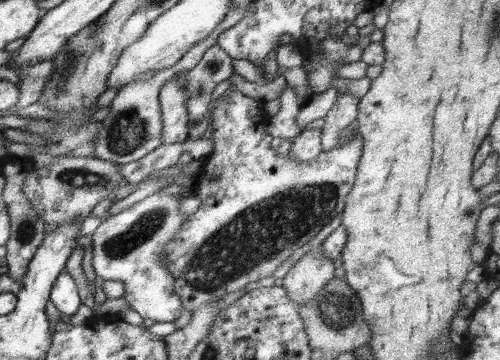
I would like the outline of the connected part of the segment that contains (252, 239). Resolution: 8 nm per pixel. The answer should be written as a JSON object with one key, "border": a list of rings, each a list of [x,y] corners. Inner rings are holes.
{"border":[[[232,90],[227,94],[223,94],[223,96],[218,99],[214,103],[211,111],[212,127],[210,127],[210,129],[212,129],[212,153],[203,160],[200,175],[197,175],[193,182],[190,183],[192,188],[191,193],[197,198],[200,198],[202,205],[200,205],[198,211],[189,215],[184,220],[184,223],[176,232],[176,235],[167,241],[163,249],[164,268],[172,274],[173,288],[179,295],[183,309],[190,311],[190,313],[194,313],[197,309],[204,307],[215,297],[222,297],[227,293],[238,291],[246,285],[250,285],[250,283],[255,283],[263,277],[272,276],[274,272],[278,270],[279,266],[291,257],[294,249],[302,247],[308,243],[311,238],[316,237],[316,234],[323,227],[326,227],[338,213],[344,210],[346,197],[348,197],[348,193],[352,190],[354,180],[357,176],[358,165],[362,155],[362,146],[364,146],[364,139],[362,139],[360,133],[358,133],[354,136],[354,140],[346,142],[344,146],[338,145],[335,149],[323,152],[308,164],[299,164],[298,160],[292,160],[292,158],[288,158],[288,155],[277,155],[277,151],[272,149],[271,142],[273,138],[266,132],[269,116],[265,111],[262,101],[246,96],[239,90]]]}

